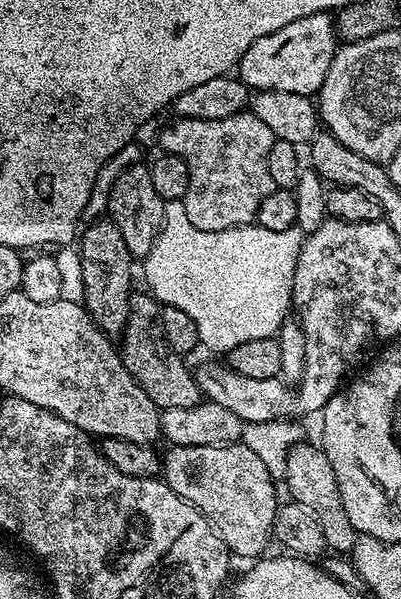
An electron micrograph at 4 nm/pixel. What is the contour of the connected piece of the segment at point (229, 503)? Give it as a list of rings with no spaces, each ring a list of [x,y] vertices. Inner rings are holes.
[[[235,444],[233,446],[170,446],[160,462],[161,477],[185,502],[191,502],[217,530],[224,544],[235,559],[258,560],[267,553],[274,538],[274,521],[280,507],[276,479],[264,468],[260,456],[252,448]]]

